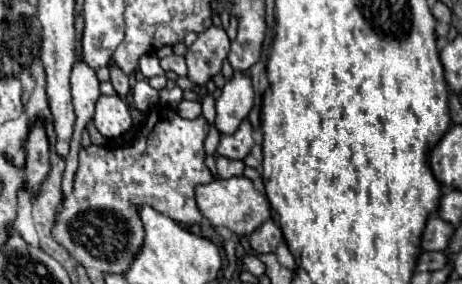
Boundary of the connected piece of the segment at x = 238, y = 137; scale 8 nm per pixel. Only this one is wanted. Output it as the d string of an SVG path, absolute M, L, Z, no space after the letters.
M245 118L239 124L239 130L233 134L221 134L219 138L219 146L217 146L217 154L231 158L231 160L245 160L245 156L251 152L251 148L255 146L255 140L251 136L251 124Z

